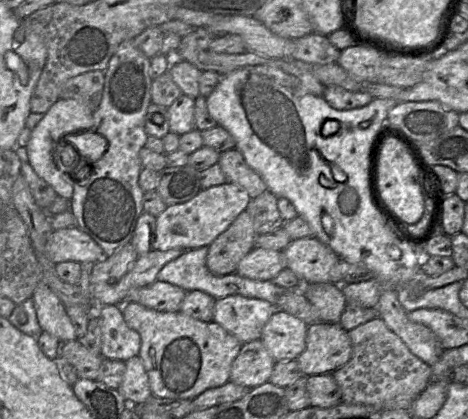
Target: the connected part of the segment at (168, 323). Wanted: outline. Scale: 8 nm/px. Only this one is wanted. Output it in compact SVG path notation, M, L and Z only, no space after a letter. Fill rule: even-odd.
M132 301L125 302L121 309L126 324L140 335L141 345L138 357L145 368L153 396L165 399L193 400L204 391L220 387L230 381L231 366L242 343L218 323L203 322L180 311L156 311Z

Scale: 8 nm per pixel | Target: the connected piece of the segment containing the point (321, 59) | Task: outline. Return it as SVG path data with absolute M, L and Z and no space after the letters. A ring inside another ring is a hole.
M313 32L293 41L291 59L307 64L325 65L336 63L341 51L337 49L326 35Z

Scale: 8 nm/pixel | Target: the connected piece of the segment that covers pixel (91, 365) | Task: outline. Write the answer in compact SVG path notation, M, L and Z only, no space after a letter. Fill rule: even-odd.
M74 340L60 345L59 356L74 367L79 378L97 380L103 360L100 352L92 352L80 340Z

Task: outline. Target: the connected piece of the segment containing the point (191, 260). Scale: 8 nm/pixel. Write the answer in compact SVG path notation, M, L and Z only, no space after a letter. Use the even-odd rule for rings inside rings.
M205 246L185 251L178 258L167 263L159 271L159 273L157 274L157 280L174 284L186 292L190 292L193 290L199 290L205 292L210 296L212 296L213 298L215 298L216 300L230 295L241 295L248 298L265 300L270 302L271 304L275 304L276 301L279 299L281 293L283 293L283 291L293 290L293 289L282 289L281 287L276 286L272 281L258 281L258 280L249 279L239 275L236 272L228 275L222 275L222 276L215 275L211 273L206 266L207 254L208 254L208 247Z

